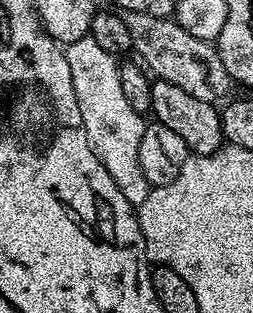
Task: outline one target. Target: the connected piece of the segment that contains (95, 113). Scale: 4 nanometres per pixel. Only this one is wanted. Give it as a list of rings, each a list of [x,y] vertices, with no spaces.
[[[77,68],[77,72],[71,72],[71,86],[81,80],[81,88],[85,88],[85,92],[75,92],[75,98],[79,102],[79,114],[83,114],[83,126],[87,130],[87,142],[91,142],[91,150],[95,150],[107,174],[111,174],[115,186],[119,186],[119,194],[123,194],[129,204],[139,206],[147,198],[151,187],[147,178],[143,178],[143,170],[139,166],[139,142],[143,142],[143,130],[147,120],[142,113],[135,110],[135,106],[131,106],[131,102],[127,102],[127,98],[123,98],[120,73],[121,69],[113,72],[113,68],[109,68],[109,72],[97,72],[97,68]]]

